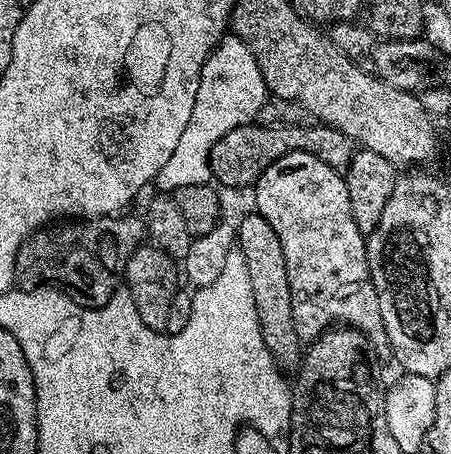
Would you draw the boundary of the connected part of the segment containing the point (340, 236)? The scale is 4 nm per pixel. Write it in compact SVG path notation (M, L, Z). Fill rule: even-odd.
M290 151L261 173L253 185L254 191L254 210L273 225L273 233L281 237L285 249L289 293L293 301L293 329L297 329L300 341L310 345L333 325L346 325L367 336L376 348L386 348L387 334L381 321L381 305L377 301L377 289L371 284L371 270L367 264L367 241L353 217L346 178L336 168L325 165L325 161L309 153Z

